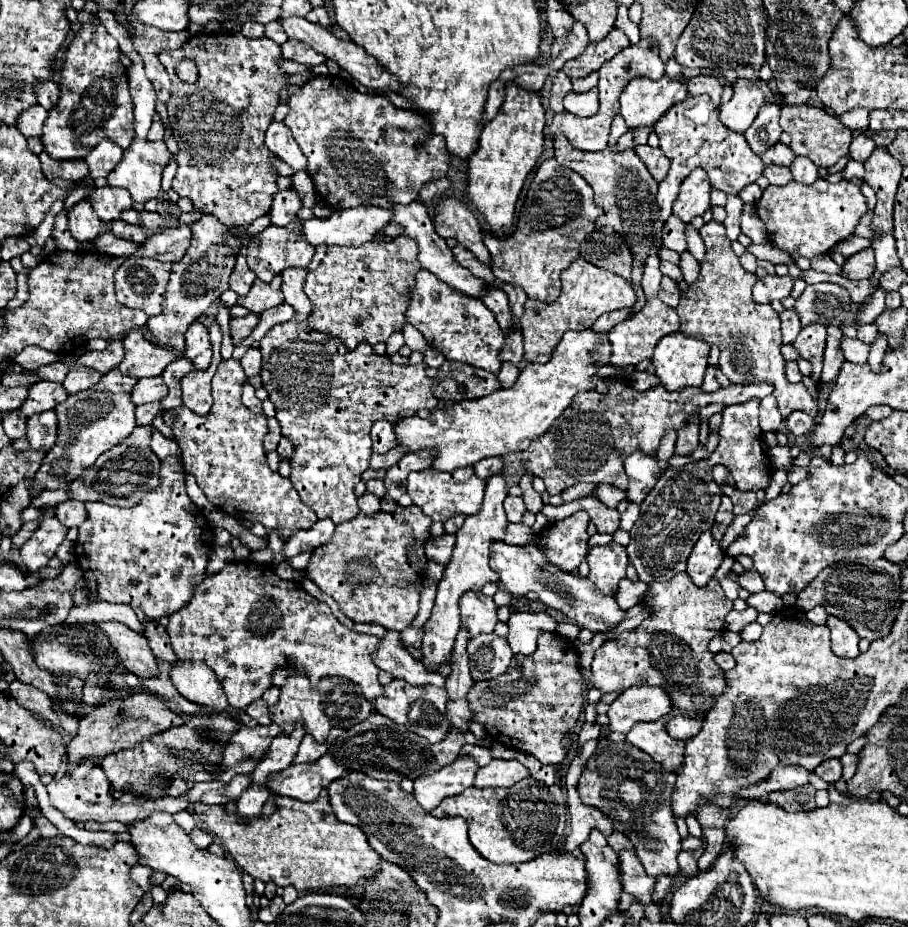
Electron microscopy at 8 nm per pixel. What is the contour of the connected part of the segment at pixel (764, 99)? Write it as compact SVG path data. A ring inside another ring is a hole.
M738 80L732 88L732 100L720 106L720 122L734 132L746 132L762 104L780 104L784 98L780 92L772 92L766 82L760 82L758 86L750 80Z

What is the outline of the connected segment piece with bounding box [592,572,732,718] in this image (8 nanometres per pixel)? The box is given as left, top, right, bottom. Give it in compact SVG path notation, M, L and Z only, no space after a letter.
M680 572L668 582L648 584L648 592L642 604L650 606L654 614L646 618L638 628L622 632L616 640L610 640L596 650L592 662L592 686L596 686L602 692L626 690L630 686L660 686L672 698L672 712L668 716L674 714L684 714L688 718L704 716L706 712L712 710L716 696L726 686L724 672L714 662L714 654L708 652L708 642L724 628L724 618L732 610L732 602L726 600L718 580L712 580L710 584L698 588L692 584L686 572Z

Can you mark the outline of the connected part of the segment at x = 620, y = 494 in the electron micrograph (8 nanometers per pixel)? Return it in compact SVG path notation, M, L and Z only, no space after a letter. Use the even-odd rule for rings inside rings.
M598 484L594 496L606 504L609 508L616 508L624 498L626 498L626 492L620 490L620 488L614 488L610 484Z

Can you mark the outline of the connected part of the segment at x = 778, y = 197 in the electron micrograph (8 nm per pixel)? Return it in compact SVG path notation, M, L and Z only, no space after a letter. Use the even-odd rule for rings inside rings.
M818 178L812 186L790 182L786 186L768 186L756 204L758 218L766 226L768 238L782 250L790 252L792 260L804 256L814 258L826 254L832 246L854 234L860 218L868 212L866 198L860 188L848 180L836 184Z

